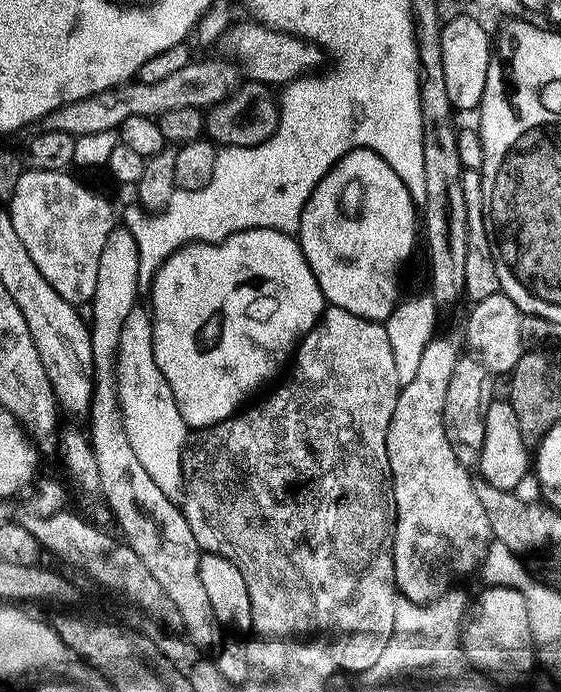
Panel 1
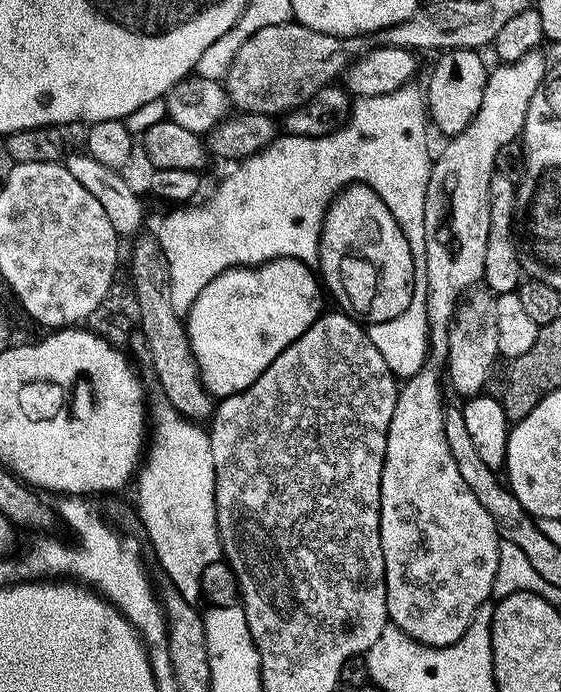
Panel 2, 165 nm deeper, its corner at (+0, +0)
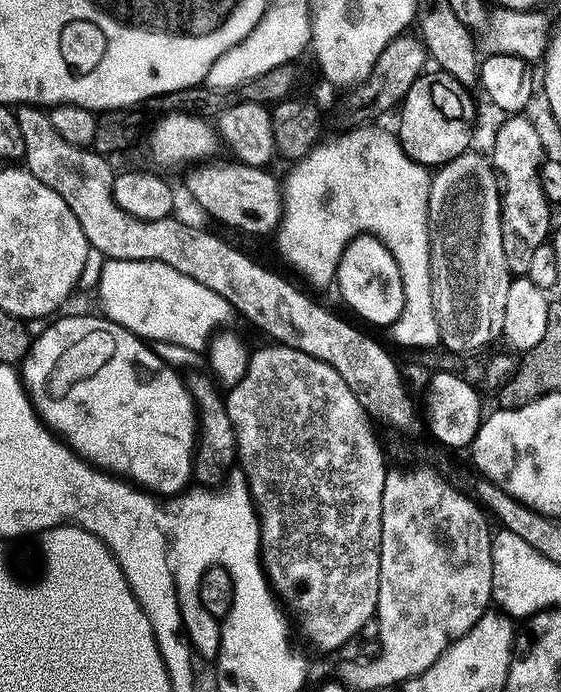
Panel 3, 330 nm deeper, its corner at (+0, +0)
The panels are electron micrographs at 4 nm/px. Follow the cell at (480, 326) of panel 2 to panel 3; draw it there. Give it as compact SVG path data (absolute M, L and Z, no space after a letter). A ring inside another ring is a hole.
M469 150L433 175L430 206L426 209L430 226L430 278L434 282L434 310L438 314L440 344L447 351L480 354L503 337L506 326L506 301L514 279L506 266L502 246L502 206L500 180L491 159L477 150Z

